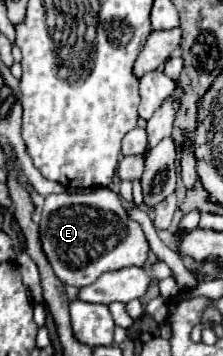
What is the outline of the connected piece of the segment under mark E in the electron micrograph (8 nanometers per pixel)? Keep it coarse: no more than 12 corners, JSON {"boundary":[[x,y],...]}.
{"boundary":[[108,188],[48,194],[40,242],[74,288],[144,266],[142,228]]}

